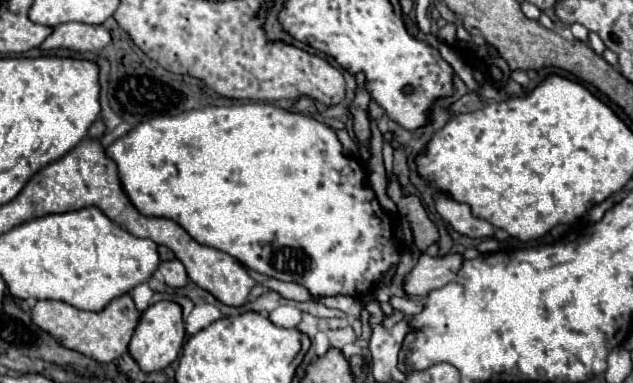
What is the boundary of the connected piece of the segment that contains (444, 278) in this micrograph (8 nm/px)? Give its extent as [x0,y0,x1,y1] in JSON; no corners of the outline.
[405,253,463,295]

